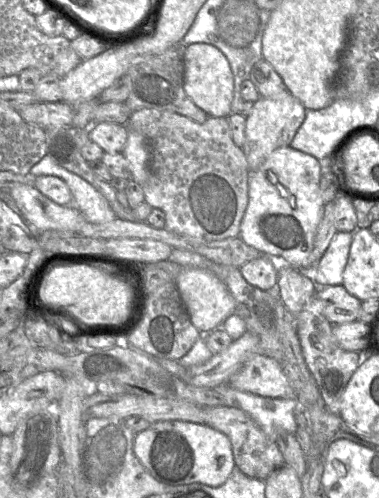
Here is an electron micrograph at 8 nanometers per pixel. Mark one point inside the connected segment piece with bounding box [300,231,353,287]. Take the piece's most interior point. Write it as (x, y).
(328, 271)

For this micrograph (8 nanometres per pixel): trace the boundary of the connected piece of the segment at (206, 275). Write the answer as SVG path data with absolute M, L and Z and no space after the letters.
M183 267L176 278L176 286L192 324L201 333L222 328L223 322L235 312L236 302L227 285L211 271Z

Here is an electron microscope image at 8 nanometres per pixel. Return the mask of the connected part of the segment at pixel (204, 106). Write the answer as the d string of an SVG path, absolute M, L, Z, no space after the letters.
M193 43L184 53L184 91L209 117L229 117L233 100L234 77L226 56L215 46Z

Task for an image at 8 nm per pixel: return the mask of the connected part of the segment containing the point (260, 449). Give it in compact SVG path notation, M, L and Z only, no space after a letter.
M227 405L204 408L204 423L221 431L231 441L235 465L251 478L266 480L279 467L285 465L284 457L275 441L243 410Z

